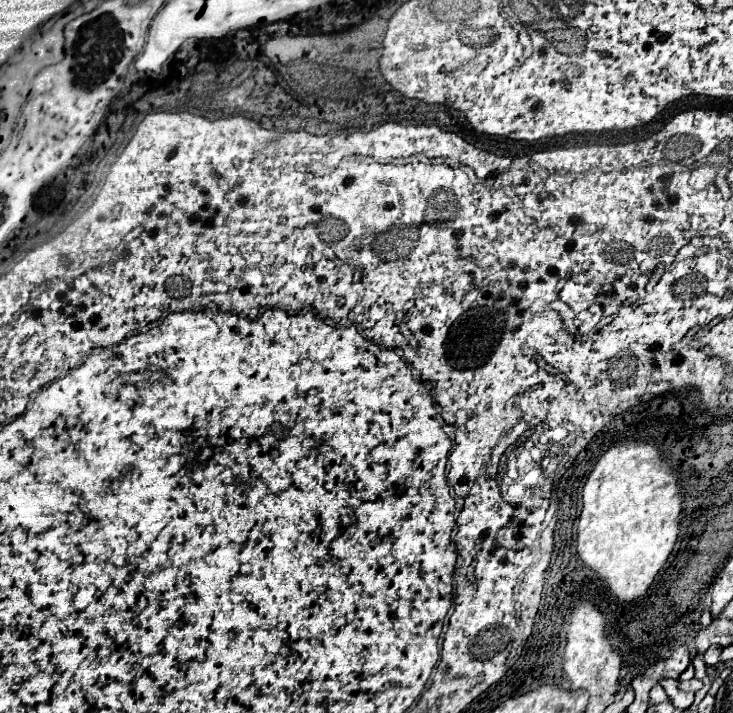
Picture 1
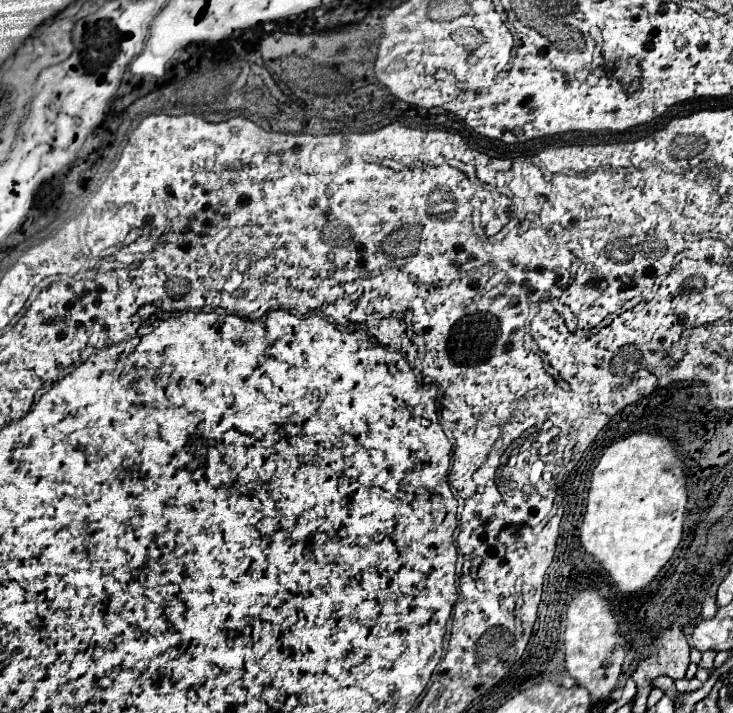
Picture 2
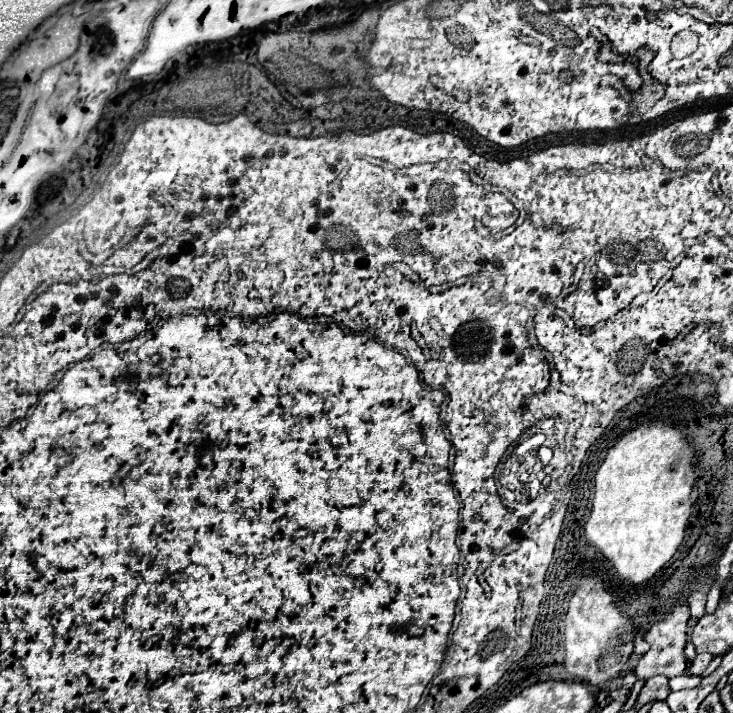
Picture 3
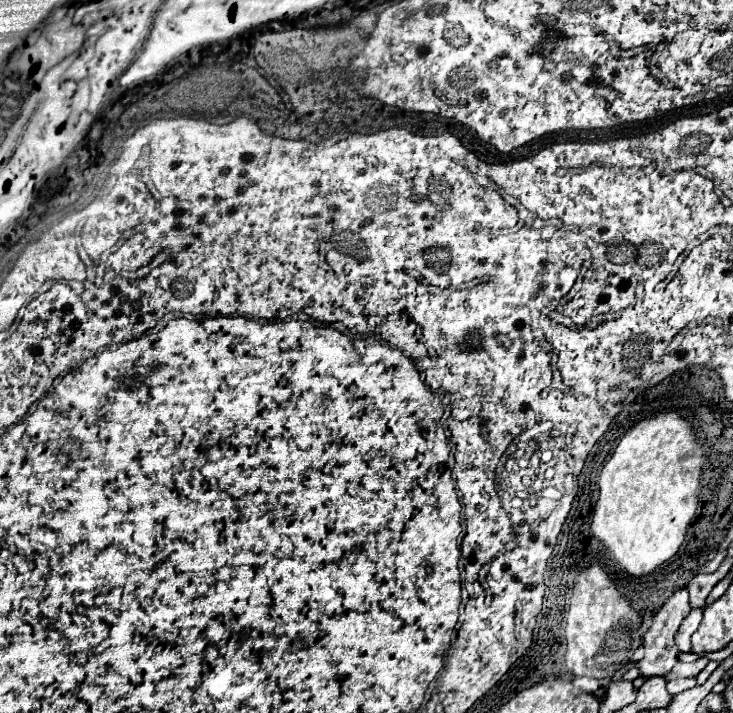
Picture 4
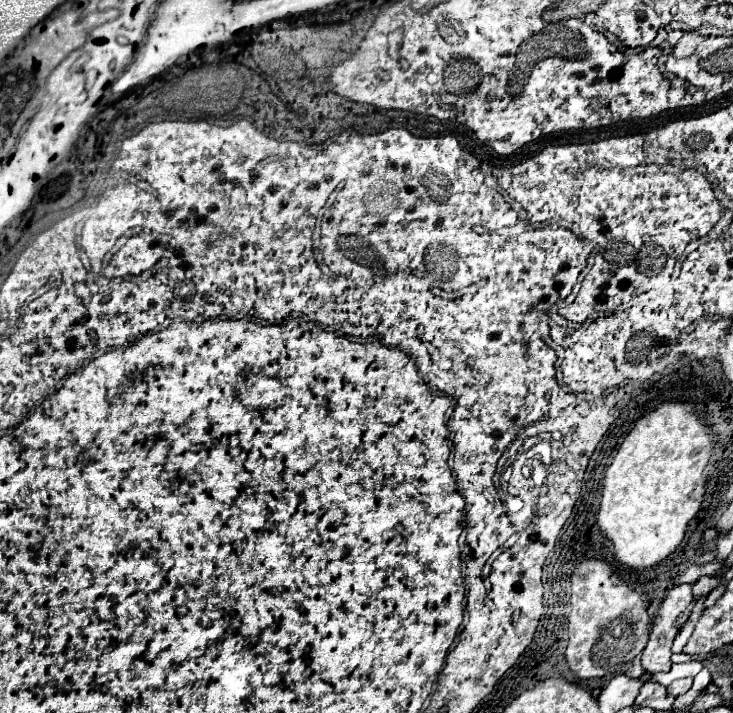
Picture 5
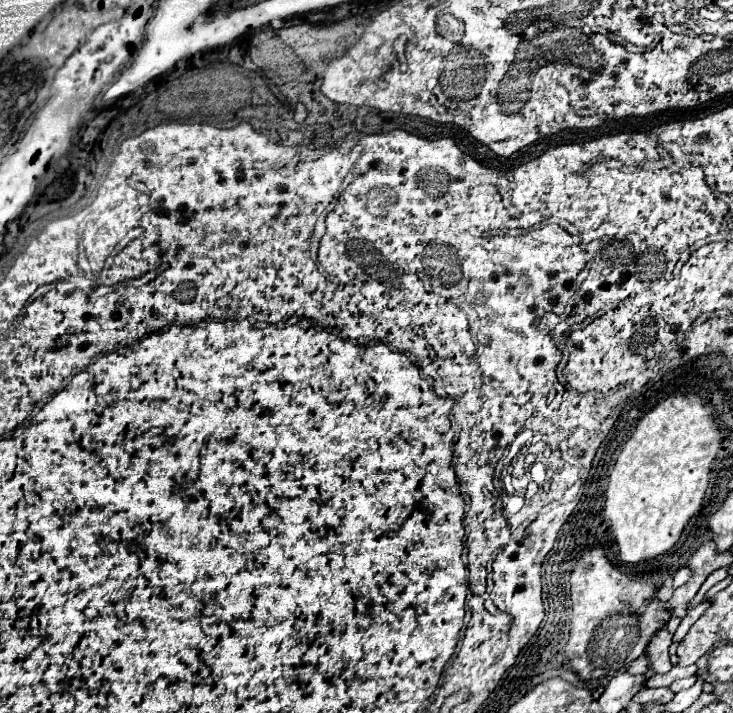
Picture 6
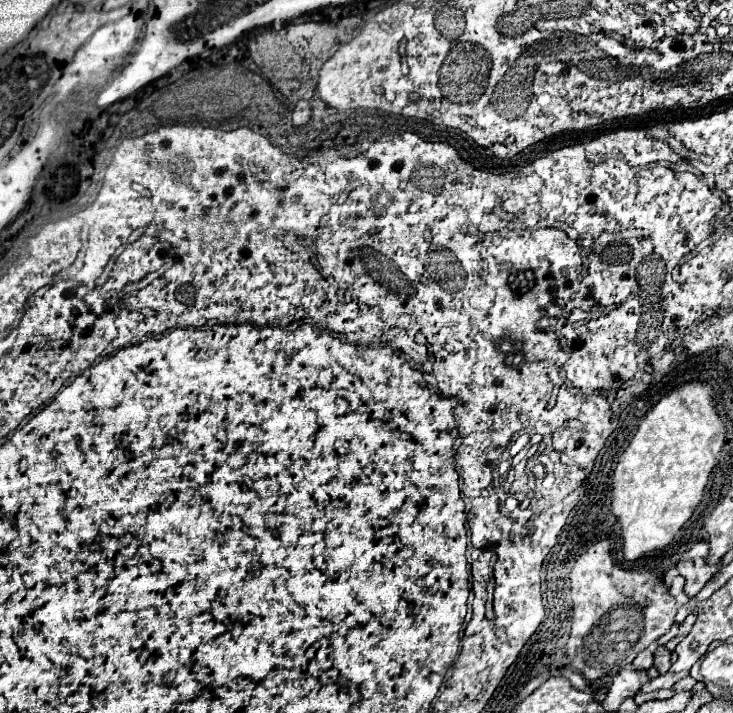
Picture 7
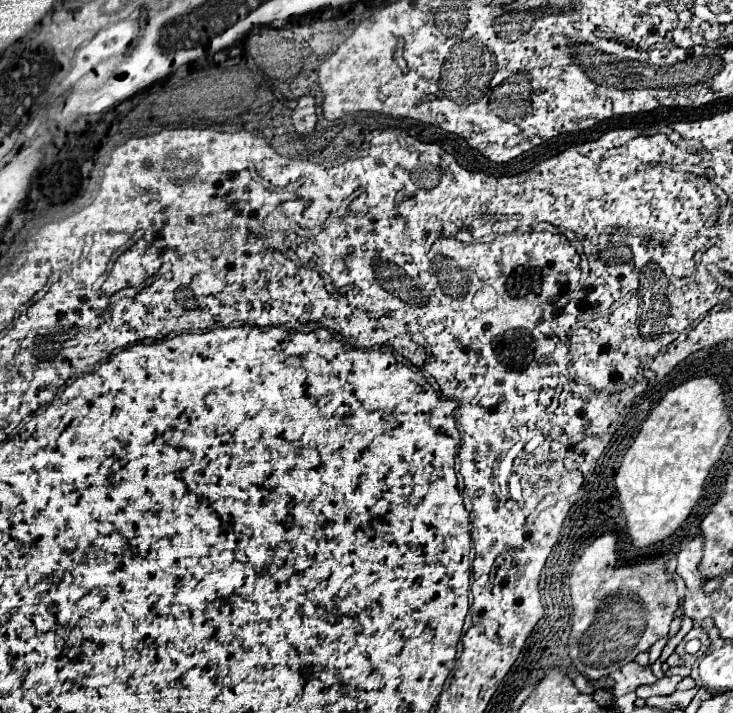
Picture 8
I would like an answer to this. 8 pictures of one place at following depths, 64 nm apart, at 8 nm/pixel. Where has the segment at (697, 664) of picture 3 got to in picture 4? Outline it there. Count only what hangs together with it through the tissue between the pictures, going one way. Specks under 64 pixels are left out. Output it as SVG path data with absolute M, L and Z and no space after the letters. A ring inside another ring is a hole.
M698 658L698 660L690 662L690 664L678 662L664 678L666 678L666 680L674 680L674 678L694 678L694 676L698 676L698 674L704 670L706 664L708 664L706 658Z

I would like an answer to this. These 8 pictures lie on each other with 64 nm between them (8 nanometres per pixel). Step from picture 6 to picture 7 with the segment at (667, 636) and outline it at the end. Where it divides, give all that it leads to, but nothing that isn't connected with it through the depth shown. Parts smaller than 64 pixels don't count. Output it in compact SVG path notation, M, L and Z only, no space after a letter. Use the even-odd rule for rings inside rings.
M666 646L656 648L656 652L654 652L654 666L658 668L660 674L666 674L668 668L672 666L672 664L670 664L670 652L666 650Z

